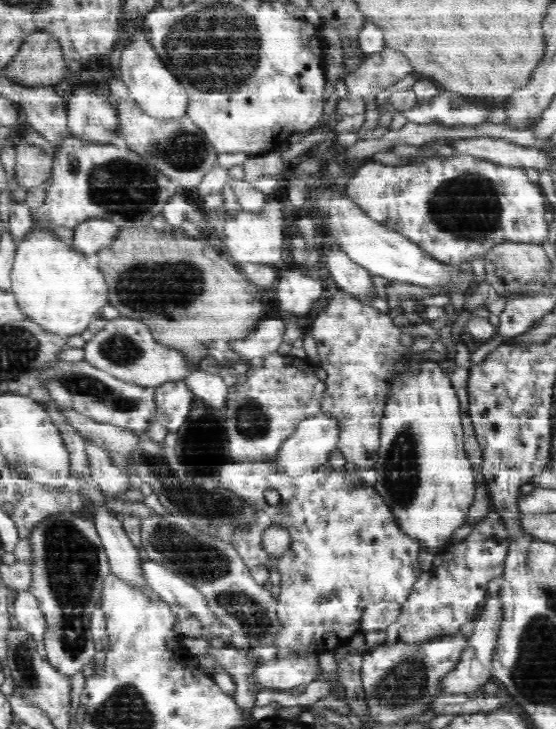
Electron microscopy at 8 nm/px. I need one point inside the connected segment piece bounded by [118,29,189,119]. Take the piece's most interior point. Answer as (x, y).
(156, 90)

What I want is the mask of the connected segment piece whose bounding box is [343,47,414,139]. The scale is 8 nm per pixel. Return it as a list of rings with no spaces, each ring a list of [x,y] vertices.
[[[384,47],[380,52],[367,55],[360,63],[360,66],[358,66],[358,70],[354,70],[352,74],[343,77],[348,93],[352,97],[361,97],[366,102],[365,123],[357,132],[359,139],[364,139],[366,136],[370,136],[371,132],[373,132],[378,125],[380,111],[374,106],[378,94],[385,89],[390,89],[391,86],[396,85],[397,82],[400,82],[405,76],[408,76],[408,74],[413,72],[413,66],[409,63],[409,60],[404,54],[392,50],[391,48]]]

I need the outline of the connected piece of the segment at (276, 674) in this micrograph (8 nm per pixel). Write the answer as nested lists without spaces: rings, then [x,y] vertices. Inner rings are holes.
[[[290,654],[283,659],[275,657],[266,662],[256,662],[254,679],[262,690],[290,691],[294,686],[306,686],[314,682],[318,674],[320,663],[317,655],[299,657]]]

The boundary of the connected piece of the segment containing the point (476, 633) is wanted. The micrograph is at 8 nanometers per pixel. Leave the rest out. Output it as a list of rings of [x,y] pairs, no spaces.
[[[499,592],[487,597],[483,602],[484,610],[477,619],[473,620],[474,630],[466,640],[466,648],[462,650],[462,656],[454,670],[440,682],[442,692],[448,694],[469,694],[480,689],[492,677],[492,662],[496,650],[496,640],[502,624],[502,601],[499,600]]]

